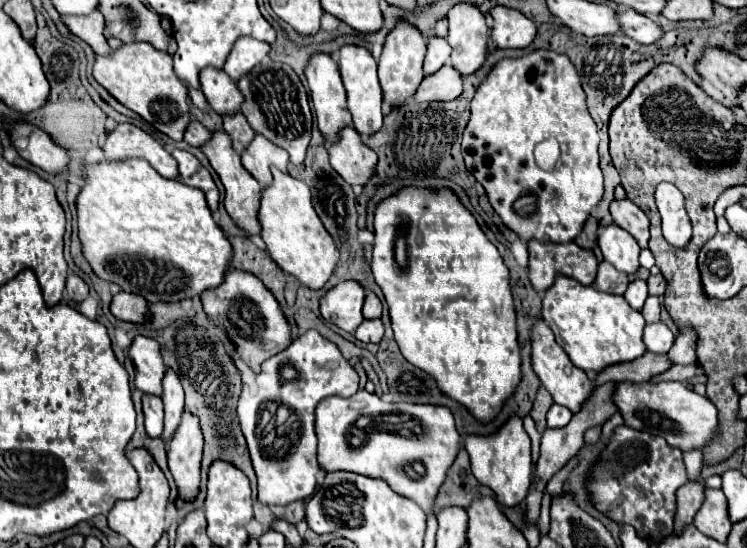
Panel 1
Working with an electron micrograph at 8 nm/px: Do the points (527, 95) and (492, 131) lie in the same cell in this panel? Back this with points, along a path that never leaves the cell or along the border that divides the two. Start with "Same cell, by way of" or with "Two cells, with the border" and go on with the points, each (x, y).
Same cell, by way of (518, 124)

